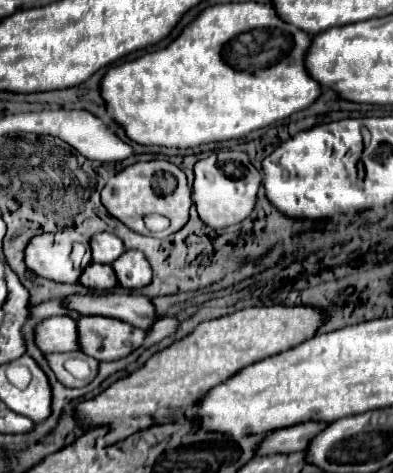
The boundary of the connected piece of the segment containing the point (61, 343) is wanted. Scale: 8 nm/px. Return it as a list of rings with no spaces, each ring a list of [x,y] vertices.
[[[53,316],[53,318],[43,320],[43,322],[37,326],[37,330],[35,330],[35,340],[37,340],[37,346],[39,346],[45,354],[81,350],[81,346],[77,348],[77,320],[73,320],[73,318],[69,318],[69,316]]]

